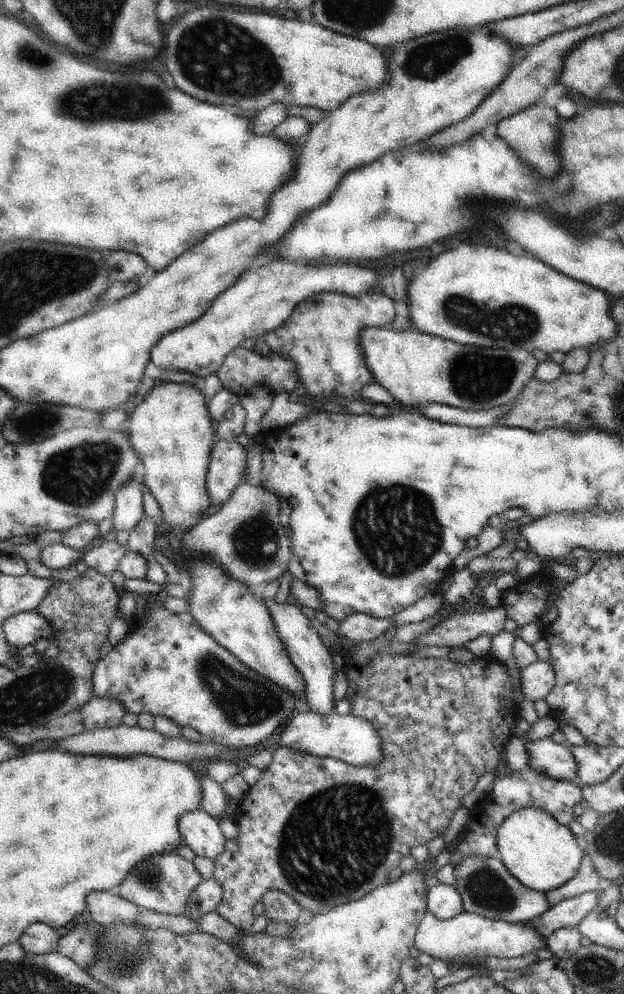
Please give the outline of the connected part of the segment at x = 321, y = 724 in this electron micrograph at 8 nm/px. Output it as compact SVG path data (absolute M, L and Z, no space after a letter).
M300 707L284 724L284 731L280 733L280 747L291 747L296 751L311 753L318 757L331 757L356 767L373 767L382 764L384 760L383 741L380 734L373 728L372 722L355 716L352 712L348 716L340 716L332 712L322 717Z

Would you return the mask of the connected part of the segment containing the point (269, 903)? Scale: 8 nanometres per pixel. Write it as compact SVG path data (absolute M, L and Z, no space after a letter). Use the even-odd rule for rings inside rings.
M268 890L261 899L267 922L286 922L294 925L298 921L300 907L288 894L278 890Z

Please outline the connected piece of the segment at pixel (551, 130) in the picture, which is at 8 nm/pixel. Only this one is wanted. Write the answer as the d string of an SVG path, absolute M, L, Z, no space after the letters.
M534 104L534 106L526 108L526 110L510 116L508 120L502 120L498 124L498 136L502 136L520 154L520 158L524 162L530 162L532 166L536 166L538 172L544 178L552 178L560 170L560 160L554 154L556 140L560 138L558 112L554 108L548 108L546 104Z

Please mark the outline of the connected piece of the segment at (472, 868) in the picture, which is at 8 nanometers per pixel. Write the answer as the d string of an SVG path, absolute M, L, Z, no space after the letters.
M472 856L466 858L460 867L454 869L456 882L453 886L462 898L463 911L496 921L522 924L539 918L549 910L546 893L532 891L523 886L514 879L497 856L490 856L488 859Z

